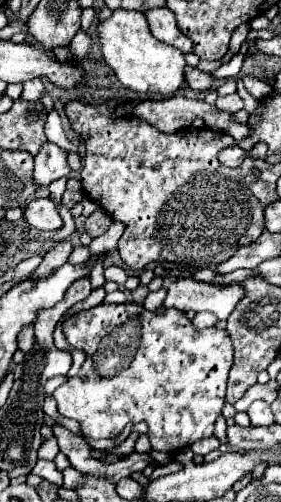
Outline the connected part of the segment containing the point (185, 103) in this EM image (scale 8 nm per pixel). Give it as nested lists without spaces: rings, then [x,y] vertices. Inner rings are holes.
[[[174,95],[174,97],[170,97],[170,99],[162,99],[162,101],[144,101],[144,103],[132,105],[130,115],[142,117],[142,119],[148,121],[152,127],[156,127],[158,131],[164,131],[164,133],[176,133],[176,131],[180,131],[180,129],[186,129],[186,127],[190,127],[192,119],[200,117],[200,119],[204,119],[204,123],[206,123],[210,129],[220,129],[220,131],[228,133],[228,135],[234,137],[234,139],[244,139],[244,137],[250,135],[250,127],[248,127],[246,123],[234,121],[232,113],[220,111],[216,105],[210,105],[210,103],[206,103],[206,101],[194,101],[194,99],[180,97],[180,95]]]

